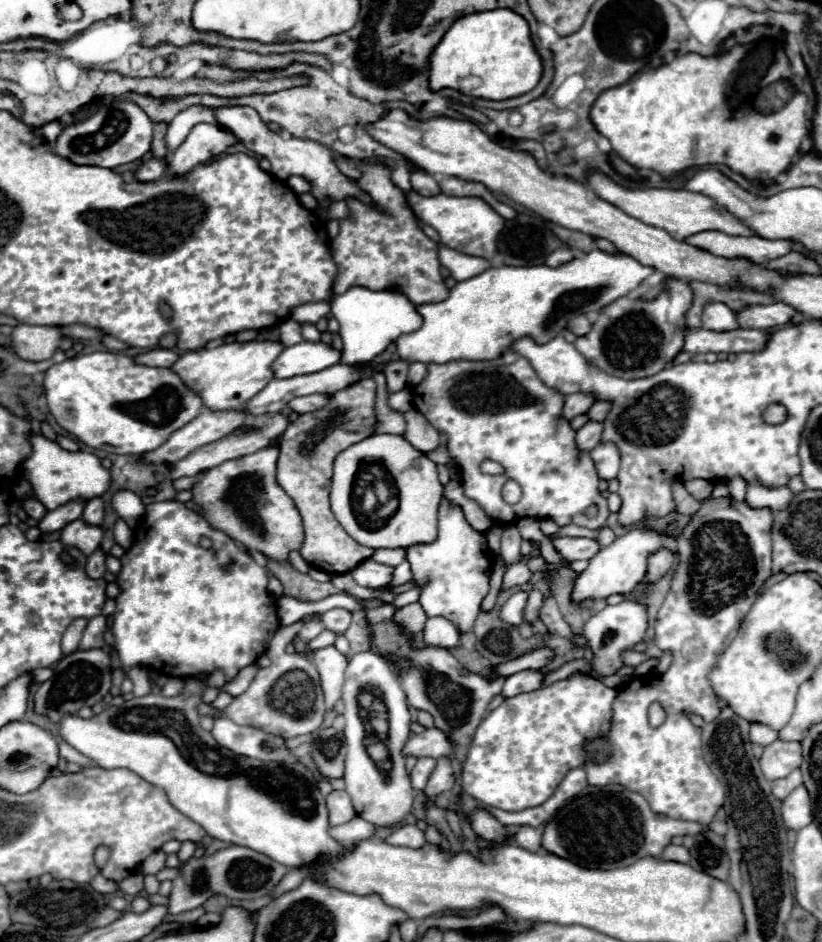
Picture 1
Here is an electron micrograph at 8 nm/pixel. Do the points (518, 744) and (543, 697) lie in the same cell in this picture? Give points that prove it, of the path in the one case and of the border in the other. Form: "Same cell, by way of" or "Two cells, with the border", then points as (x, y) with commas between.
Same cell, by way of (545, 730), (552, 707)

